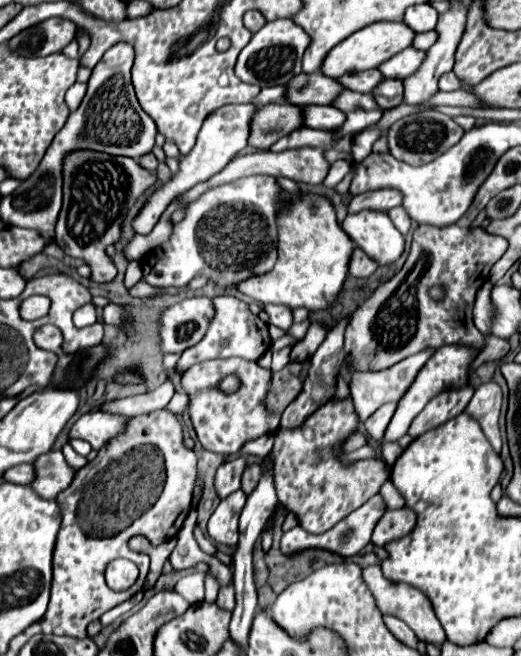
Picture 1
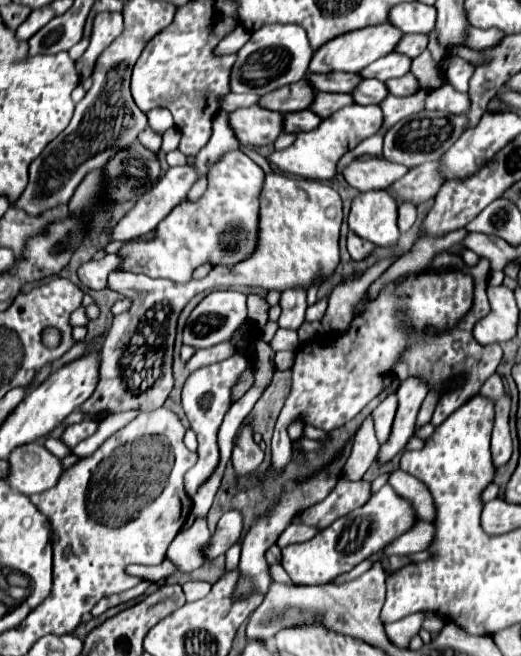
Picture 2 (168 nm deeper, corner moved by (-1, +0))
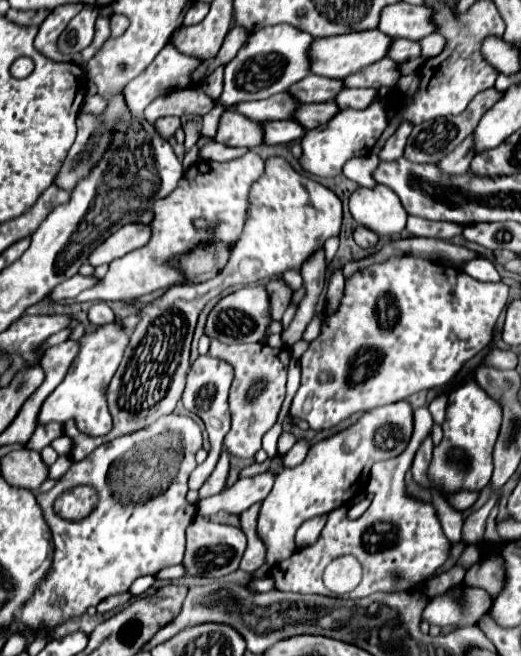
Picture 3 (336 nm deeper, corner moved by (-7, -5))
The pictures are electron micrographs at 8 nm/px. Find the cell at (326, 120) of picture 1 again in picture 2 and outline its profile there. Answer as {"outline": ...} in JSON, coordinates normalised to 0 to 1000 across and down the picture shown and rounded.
{"outline":[[[593,166],[543,175],[543,200],[547,200],[547,203],[578,203],[578,200],[593,200],[593,197],[608,194],[612,188],[616,188],[616,181],[612,181],[608,175],[601,175]]]}

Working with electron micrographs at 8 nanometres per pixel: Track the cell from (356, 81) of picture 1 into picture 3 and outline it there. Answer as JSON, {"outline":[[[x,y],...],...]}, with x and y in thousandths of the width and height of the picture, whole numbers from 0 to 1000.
{"outline":[[[593,113],[585,122],[555,134],[555,140],[578,155],[631,155],[639,152],[655,137],[662,134],[658,122],[639,122],[639,119],[620,119]]]}

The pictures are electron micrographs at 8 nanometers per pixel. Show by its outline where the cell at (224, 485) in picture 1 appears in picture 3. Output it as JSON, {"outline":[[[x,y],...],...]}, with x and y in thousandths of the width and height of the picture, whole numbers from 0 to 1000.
{"outline":[[[420,518],[405,521],[405,546],[432,549],[451,561],[451,579],[440,598],[440,625],[443,625],[443,655],[432,665],[428,680],[451,698],[489,698],[501,686],[505,662],[532,643],[539,616],[547,610],[547,582],[555,558],[555,530],[516,530],[512,524],[455,524],[436,527]]]}

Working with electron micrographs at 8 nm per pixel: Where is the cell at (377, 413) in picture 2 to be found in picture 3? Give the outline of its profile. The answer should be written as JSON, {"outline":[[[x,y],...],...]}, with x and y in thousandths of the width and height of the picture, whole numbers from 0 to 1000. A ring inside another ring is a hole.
{"outline":[[[766,610],[743,619],[704,625],[685,646],[674,652],[597,680],[589,698],[566,713],[539,713],[539,698],[524,701],[520,713],[532,720],[524,747],[501,765],[493,814],[512,835],[509,857],[528,863],[551,854],[566,838],[570,805],[612,784],[631,784],[635,777],[678,762],[704,735],[708,716],[724,701],[743,701],[766,695],[793,659],[793,622],[781,610]],[[701,729],[701,732],[697,732]]]}

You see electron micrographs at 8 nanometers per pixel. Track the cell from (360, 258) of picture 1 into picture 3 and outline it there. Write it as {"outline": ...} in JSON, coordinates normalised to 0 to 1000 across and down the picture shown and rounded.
{"outline":[[[685,345],[681,354],[678,354],[678,366],[685,369],[685,375],[708,381],[708,378],[716,378],[724,372],[724,357],[704,351],[701,345]]]}

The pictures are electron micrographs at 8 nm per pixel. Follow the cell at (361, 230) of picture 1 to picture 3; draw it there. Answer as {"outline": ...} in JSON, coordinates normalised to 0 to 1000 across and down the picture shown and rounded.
{"outline":[[[735,280],[720,287],[685,287],[674,296],[670,320],[685,341],[712,348],[724,360],[758,360],[777,351],[781,323],[762,296]]]}

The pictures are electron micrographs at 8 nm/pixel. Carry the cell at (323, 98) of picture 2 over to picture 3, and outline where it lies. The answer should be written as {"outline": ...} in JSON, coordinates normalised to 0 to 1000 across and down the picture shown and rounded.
{"outline":[[[620,155],[620,159],[578,159],[566,171],[566,183],[589,198],[612,195],[628,189],[643,174],[651,171],[651,162],[643,155]]]}

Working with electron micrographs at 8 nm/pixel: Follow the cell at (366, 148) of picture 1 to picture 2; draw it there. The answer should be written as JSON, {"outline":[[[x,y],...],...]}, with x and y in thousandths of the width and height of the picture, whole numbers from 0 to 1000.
{"outline":[[[804,139],[789,148],[754,148],[754,145],[743,145],[743,151],[735,151],[727,157],[731,169],[735,169],[735,194],[731,194],[731,203],[739,203],[743,197],[750,197],[762,184],[770,184],[774,178],[785,178],[800,169],[812,166],[816,160],[816,139]]]}

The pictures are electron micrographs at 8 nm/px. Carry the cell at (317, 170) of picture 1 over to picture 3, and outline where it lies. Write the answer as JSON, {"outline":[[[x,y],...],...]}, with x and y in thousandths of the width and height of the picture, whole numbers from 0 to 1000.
{"outline":[[[727,149],[701,168],[655,168],[635,180],[635,186],[628,186],[624,195],[589,198],[589,204],[578,213],[582,235],[574,241],[574,253],[601,268],[643,271],[655,265],[666,244],[681,238],[704,238],[712,232],[716,220],[735,204],[739,192],[743,192],[743,171],[735,168]]]}

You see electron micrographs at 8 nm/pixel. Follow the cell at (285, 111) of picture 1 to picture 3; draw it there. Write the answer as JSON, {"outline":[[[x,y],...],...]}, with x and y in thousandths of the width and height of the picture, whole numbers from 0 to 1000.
{"outline":[[[428,171],[413,216],[436,223],[470,223],[489,226],[505,220],[505,189],[482,186],[482,180],[459,171]]]}

